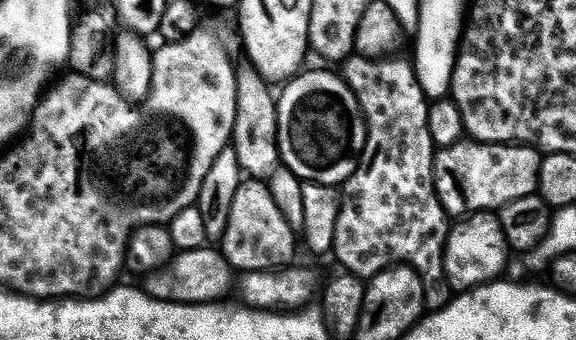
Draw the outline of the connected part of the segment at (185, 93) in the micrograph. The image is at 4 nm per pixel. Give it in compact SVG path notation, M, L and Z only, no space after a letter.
M199 29L182 39L167 41L162 49L153 52L154 80L151 81L150 97L160 99L166 111L170 109L172 113L189 119L198 137L196 143L204 141L210 135L217 135L218 128L227 122L228 113L236 111L238 67L234 59L226 63L226 56L232 51L229 46L222 51L225 45L227 44L223 37L218 36L216 32Z

